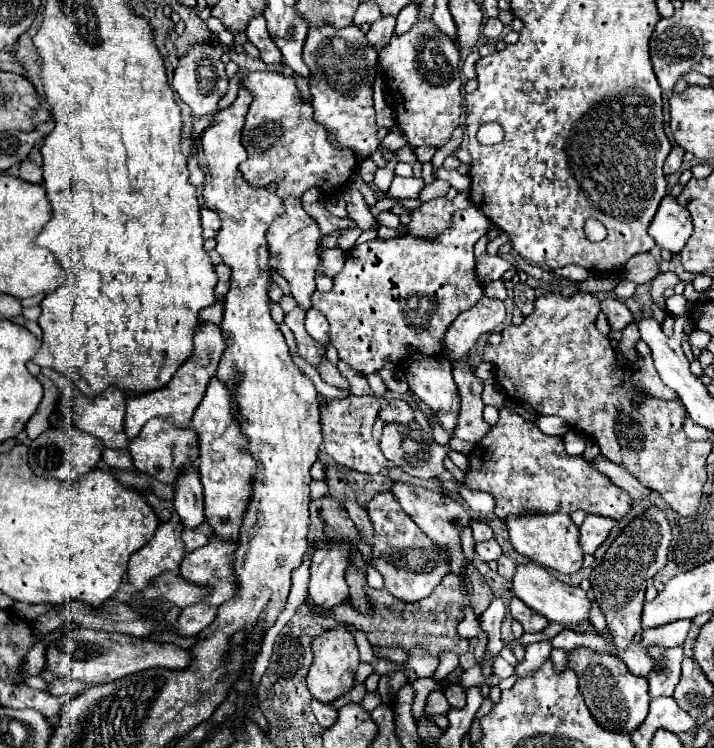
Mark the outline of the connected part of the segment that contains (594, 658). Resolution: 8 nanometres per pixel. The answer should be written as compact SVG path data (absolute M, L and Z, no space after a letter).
M574 648L568 652L568 666L578 676L578 686L592 716L612 732L632 732L642 724L648 712L648 680L632 674L616 656L600 656L590 648Z

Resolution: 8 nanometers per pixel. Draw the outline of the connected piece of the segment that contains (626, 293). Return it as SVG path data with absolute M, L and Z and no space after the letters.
M620 280L618 286L614 288L614 294L616 294L616 298L626 300L626 298L634 296L634 290L636 290L636 284L634 284L634 282L630 282L630 280Z

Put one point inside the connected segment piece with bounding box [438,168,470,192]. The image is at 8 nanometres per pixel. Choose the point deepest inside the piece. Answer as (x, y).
(459, 181)

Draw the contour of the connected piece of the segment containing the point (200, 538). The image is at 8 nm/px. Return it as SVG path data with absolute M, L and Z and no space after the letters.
M204 522L202 526L198 526L196 530L188 530L188 528L184 528L184 532L182 532L182 540L184 540L184 552L192 552L192 550L196 550L198 546L204 546L206 542L208 542L208 538L210 538L210 526Z

